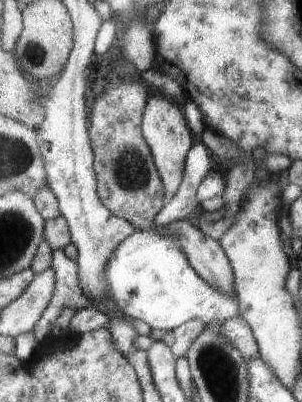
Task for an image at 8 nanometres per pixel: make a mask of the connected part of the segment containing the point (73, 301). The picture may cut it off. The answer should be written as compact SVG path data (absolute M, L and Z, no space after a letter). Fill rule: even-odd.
M54 250L53 266L55 272L57 272L57 290L55 290L53 302L34 330L41 345L47 338L53 337L51 332L53 324L61 318L65 308L75 308L77 311L84 308L95 308L105 315L110 315L107 308L95 304L95 300L89 300L85 296L85 290L79 282L80 268L78 261L71 260L64 250Z

